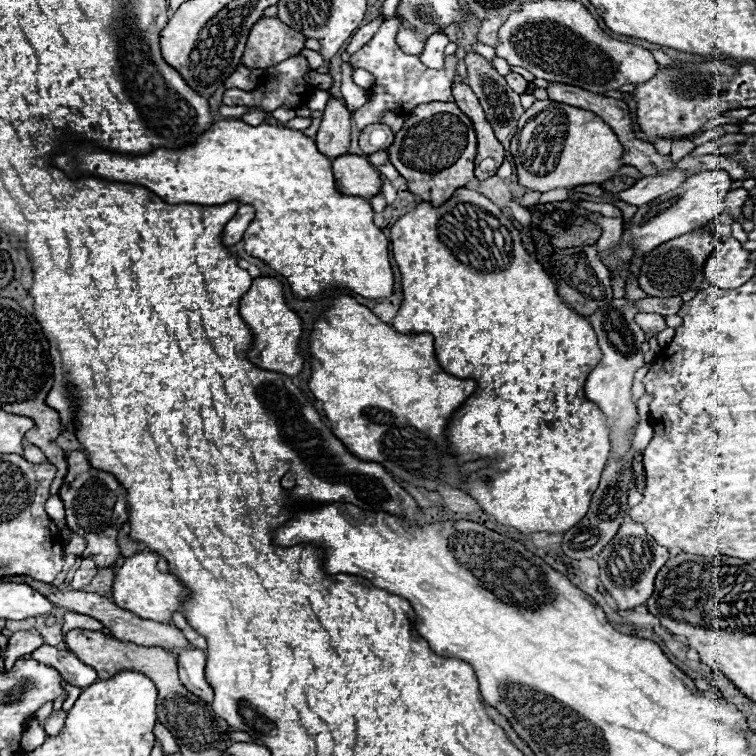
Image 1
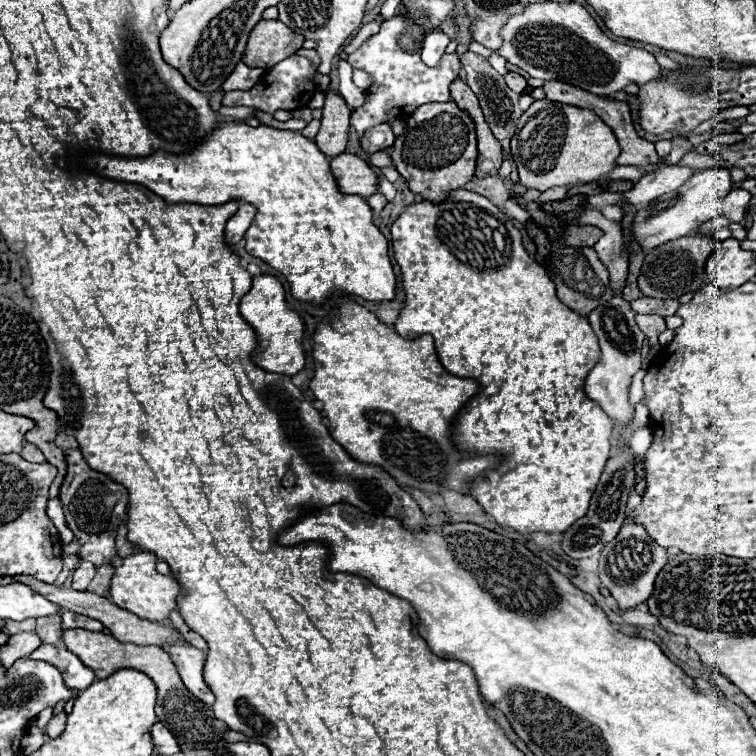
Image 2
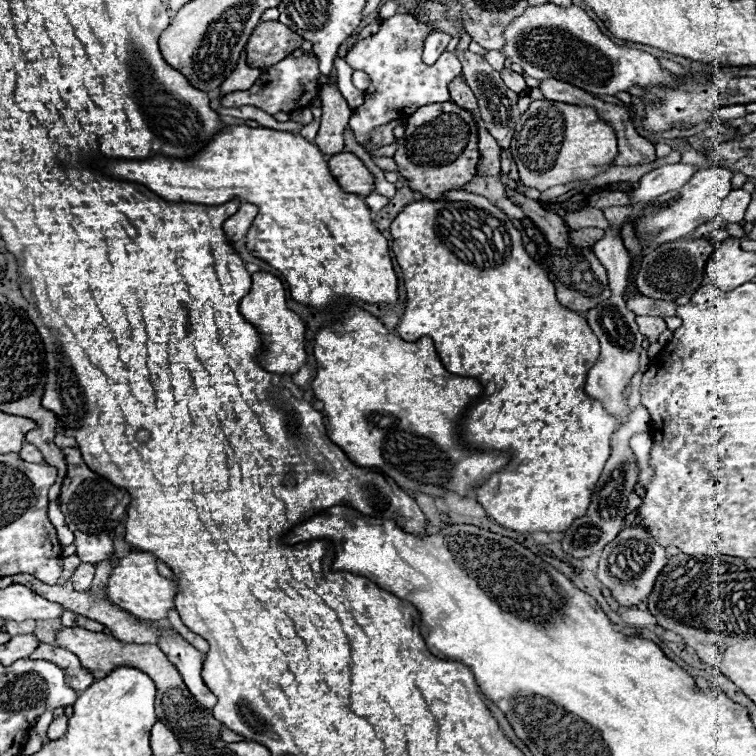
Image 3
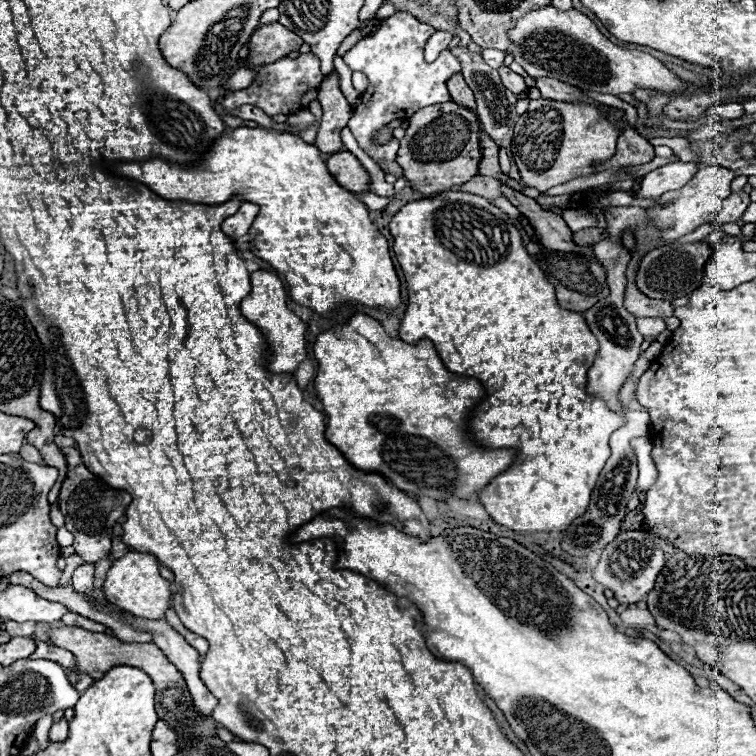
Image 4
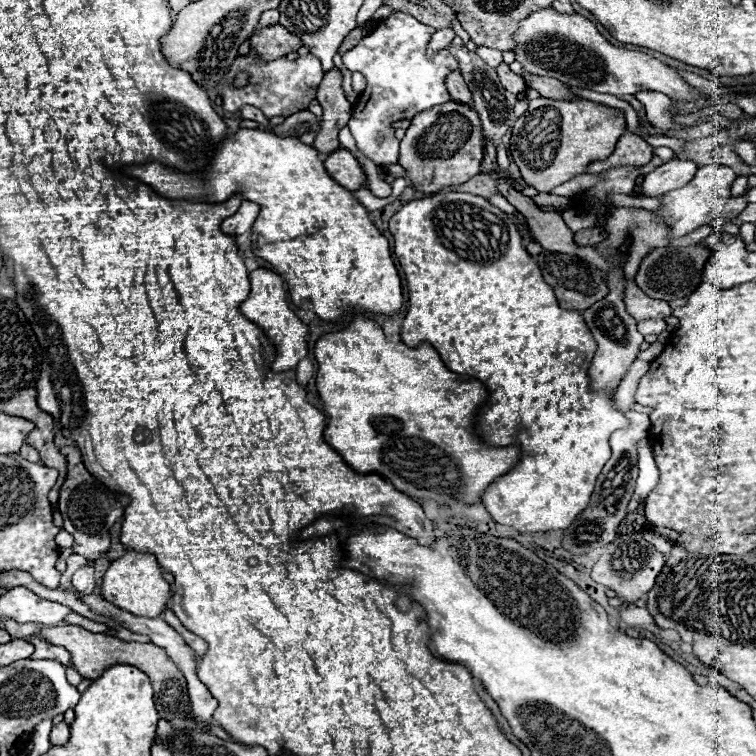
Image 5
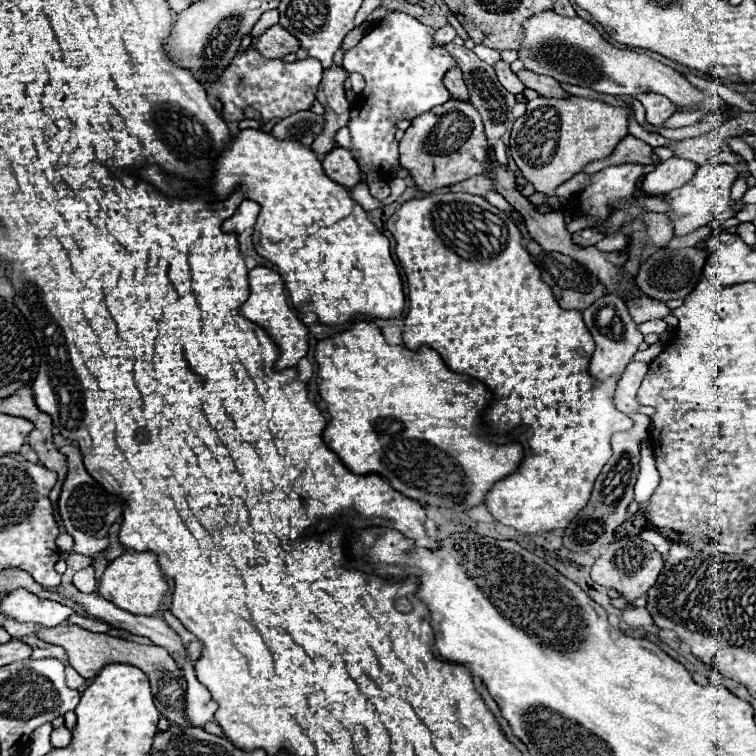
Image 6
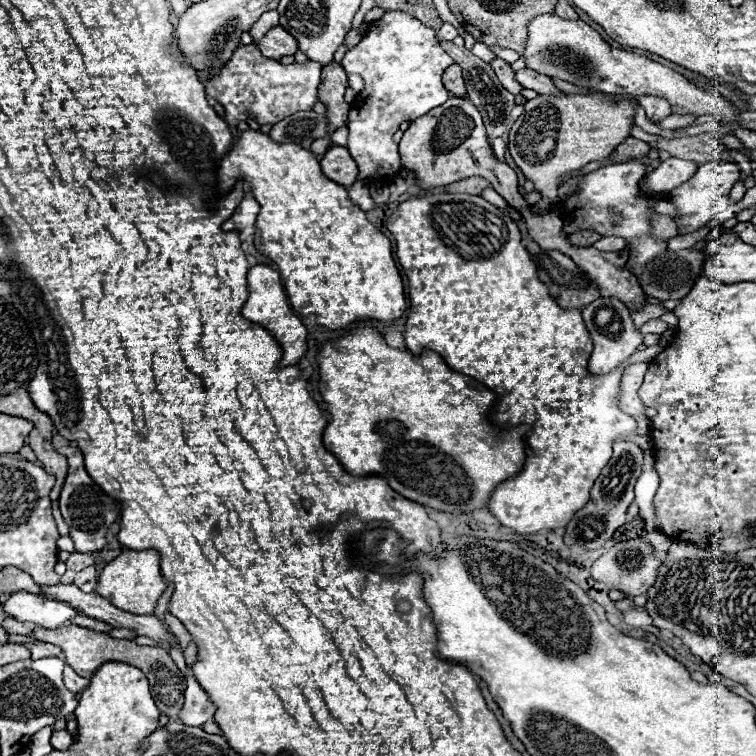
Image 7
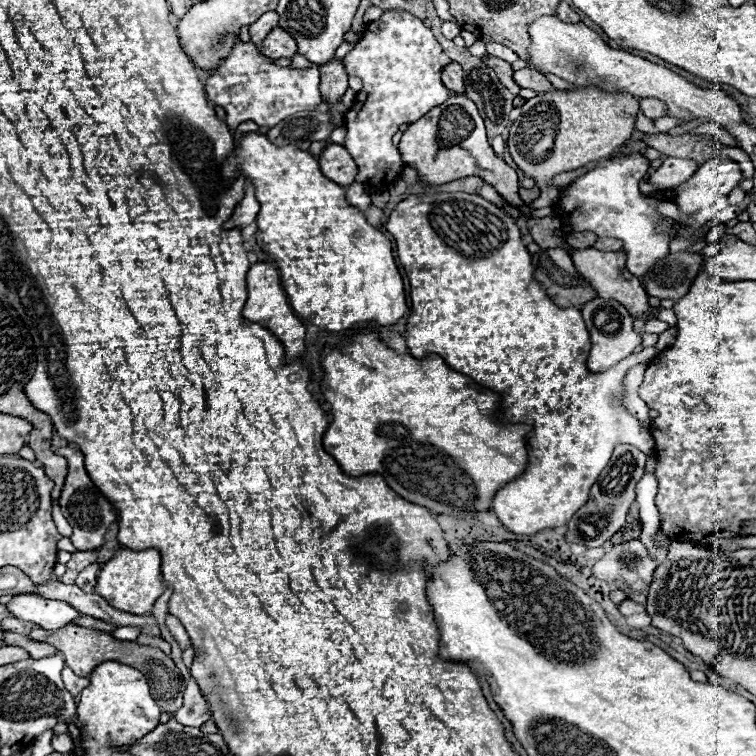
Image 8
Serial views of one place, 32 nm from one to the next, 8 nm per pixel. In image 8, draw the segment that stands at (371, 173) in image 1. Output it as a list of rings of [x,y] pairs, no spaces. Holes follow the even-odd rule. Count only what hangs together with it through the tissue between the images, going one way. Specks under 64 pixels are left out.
[[[328,144],[320,154],[322,174],[340,186],[350,186],[356,178],[356,162],[340,144]]]

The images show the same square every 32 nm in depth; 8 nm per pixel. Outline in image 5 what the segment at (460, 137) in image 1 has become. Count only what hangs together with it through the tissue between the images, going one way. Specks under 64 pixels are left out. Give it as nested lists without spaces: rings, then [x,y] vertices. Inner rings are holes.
[[[450,100],[446,104],[432,106],[432,110],[424,110],[412,118],[406,136],[400,140],[398,164],[406,170],[406,178],[410,178],[416,190],[434,194],[442,188],[468,182],[472,176],[480,174],[482,148],[484,138],[478,114],[474,108]]]

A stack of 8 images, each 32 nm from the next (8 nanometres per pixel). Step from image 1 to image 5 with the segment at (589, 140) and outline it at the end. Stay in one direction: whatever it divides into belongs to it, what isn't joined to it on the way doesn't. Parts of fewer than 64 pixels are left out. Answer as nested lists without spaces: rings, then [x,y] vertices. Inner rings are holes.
[[[536,98],[530,100],[528,112],[520,116],[514,124],[512,130],[512,140],[510,140],[510,152],[514,162],[520,168],[520,174],[528,186],[534,186],[538,192],[550,192],[554,186],[564,184],[572,180],[578,174],[584,174],[586,166],[604,160],[614,152],[614,146],[618,138],[624,134],[626,122],[624,122],[624,112],[616,108],[608,108],[590,100],[548,100],[548,98]]]

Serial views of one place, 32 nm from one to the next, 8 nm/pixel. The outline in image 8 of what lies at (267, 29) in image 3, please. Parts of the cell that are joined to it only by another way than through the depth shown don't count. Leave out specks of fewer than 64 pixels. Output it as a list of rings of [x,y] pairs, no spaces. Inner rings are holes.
[[[276,26],[262,40],[260,50],[262,50],[264,56],[268,56],[272,60],[278,60],[278,58],[292,58],[296,54],[298,46],[296,46],[296,40],[290,34],[286,34],[286,30],[282,30],[280,26]]]

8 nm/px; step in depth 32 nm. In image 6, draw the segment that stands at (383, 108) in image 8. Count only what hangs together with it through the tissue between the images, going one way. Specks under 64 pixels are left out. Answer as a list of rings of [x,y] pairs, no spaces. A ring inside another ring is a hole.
[[[390,12],[344,54],[344,70],[360,72],[366,80],[366,88],[352,102],[348,122],[354,146],[352,154],[358,160],[362,174],[366,174],[370,164],[382,174],[390,174],[390,168],[398,166],[398,142],[394,138],[396,124],[400,120],[412,120],[450,100],[442,78],[456,66],[456,60],[444,48],[432,48],[434,32],[434,28],[418,22],[410,14]]]

